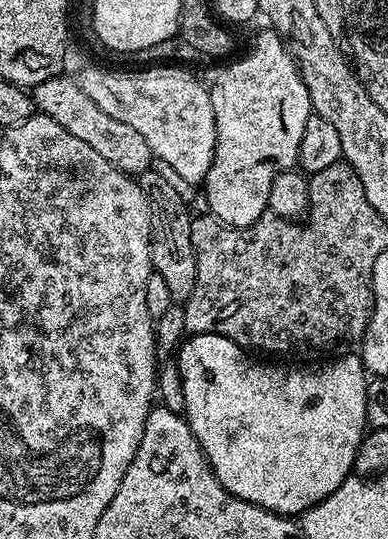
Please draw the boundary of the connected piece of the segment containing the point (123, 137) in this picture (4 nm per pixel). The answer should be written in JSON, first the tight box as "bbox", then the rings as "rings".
{"bbox":[33,76,153,176],"rings":[[[56,76],[33,87],[36,111],[57,120],[57,124],[61,124],[65,132],[77,136],[77,140],[84,144],[89,144],[89,148],[93,148],[93,152],[98,152],[104,160],[109,160],[113,168],[132,176],[152,169],[153,155],[145,136],[141,136],[141,132],[137,132],[137,128],[131,127],[130,124],[113,120],[109,112],[101,112],[101,108],[97,108],[97,104],[93,104],[89,96],[85,96],[74,77],[63,77]]]}

